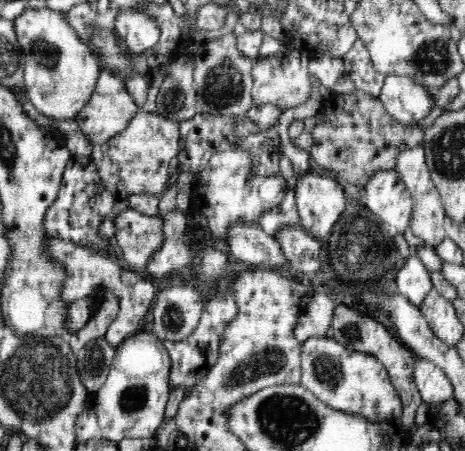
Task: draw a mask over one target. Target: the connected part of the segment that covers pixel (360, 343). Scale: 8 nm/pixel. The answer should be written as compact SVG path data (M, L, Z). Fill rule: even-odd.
M338 303L334 308L330 338L337 340L340 344L350 350L368 354L370 357L377 358L382 366L388 371L392 384L399 391L400 399L404 400L403 418L399 421L408 428L408 434L415 431L415 414L418 407L423 402L414 402L418 398L418 390L414 386L413 370L415 367L416 356L407 349L400 341L396 341L388 329L376 318L363 314L358 307L344 306Z

